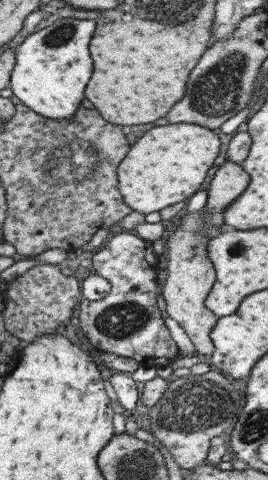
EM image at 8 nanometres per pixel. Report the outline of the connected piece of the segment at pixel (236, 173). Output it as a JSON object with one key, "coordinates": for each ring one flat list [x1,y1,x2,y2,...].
{"coordinates":[[229,161,229,164,222,165,213,176,204,206,204,210,210,214,205,220,205,225,216,224,218,226,221,221,220,217,223,216,222,212,247,188,249,174,243,172,239,166,241,165]]}

